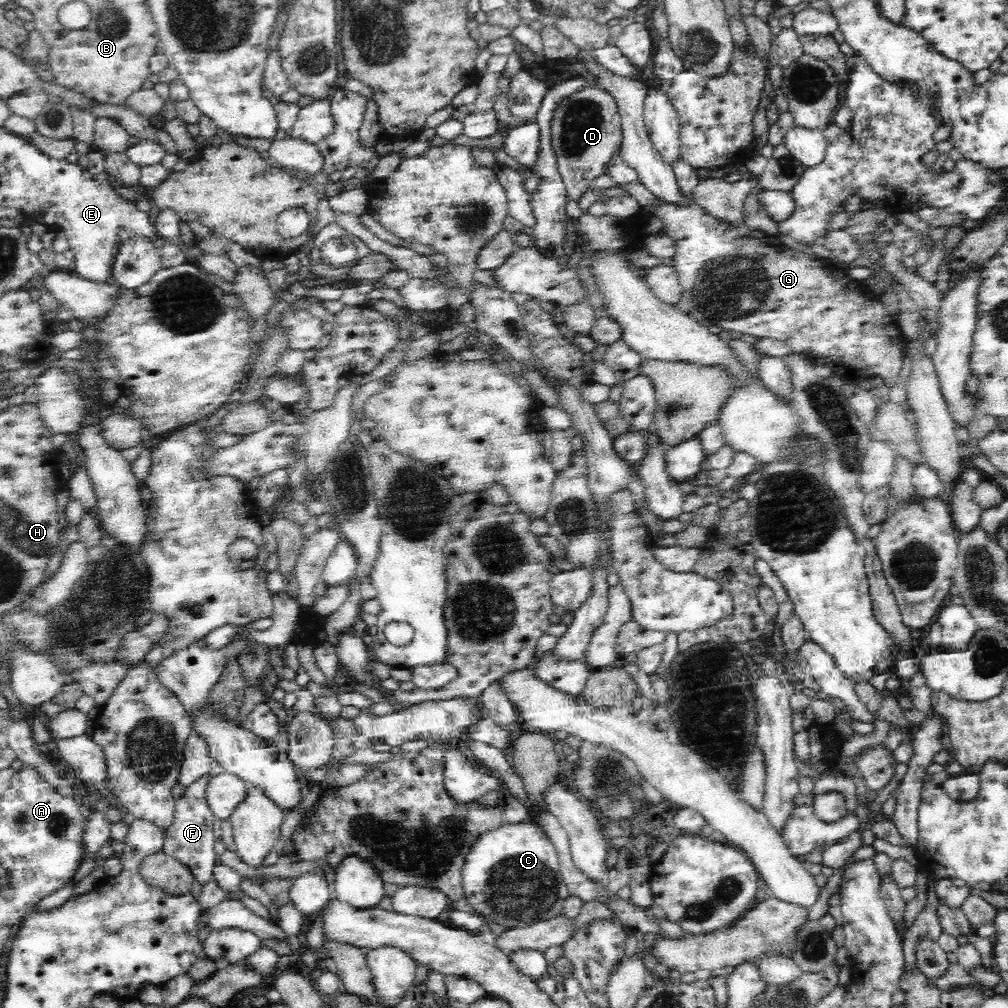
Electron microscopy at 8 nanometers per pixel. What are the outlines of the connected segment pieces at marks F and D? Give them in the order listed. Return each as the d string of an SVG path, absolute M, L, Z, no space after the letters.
M211 771L185 788L186 792L176 800L174 822L163 834L163 851L188 866L195 880L202 886L212 880L212 870L219 858L214 851L213 823L216 819L206 799L206 788L213 775Z
M598 86L582 87L574 94L564 96L560 104L556 104L550 124L550 142L556 153L556 167L560 171L567 196L578 202L590 182L606 174L608 164L620 155L623 130L616 99Z

